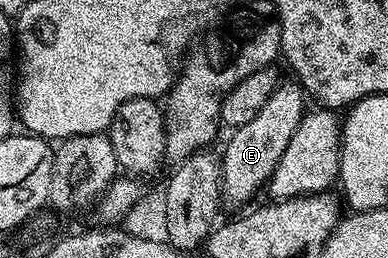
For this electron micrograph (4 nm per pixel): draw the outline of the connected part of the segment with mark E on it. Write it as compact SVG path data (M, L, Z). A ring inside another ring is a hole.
M279 82L278 88L264 101L258 115L248 121L248 125L233 128L226 148L220 151L222 166L221 198L234 207L242 207L258 190L269 184L276 165L280 165L280 157L284 157L284 149L288 149L288 141L296 134L296 125L300 125L302 116L308 110L304 92L297 82Z

